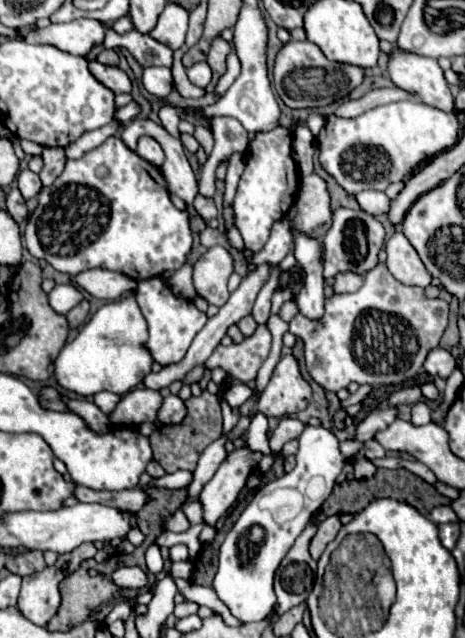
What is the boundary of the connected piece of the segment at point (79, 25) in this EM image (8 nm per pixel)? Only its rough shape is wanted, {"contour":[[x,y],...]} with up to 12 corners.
{"contour":[[79,18],[29,30],[29,44],[85,56],[103,42],[99,20]]}

